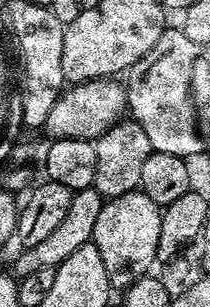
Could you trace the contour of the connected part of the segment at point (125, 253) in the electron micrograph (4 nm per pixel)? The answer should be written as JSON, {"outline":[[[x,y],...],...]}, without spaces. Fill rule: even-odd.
{"outline":[[[139,189],[105,202],[94,227],[93,243],[105,262],[107,276],[115,290],[123,291],[153,268],[157,260],[161,210]]]}

